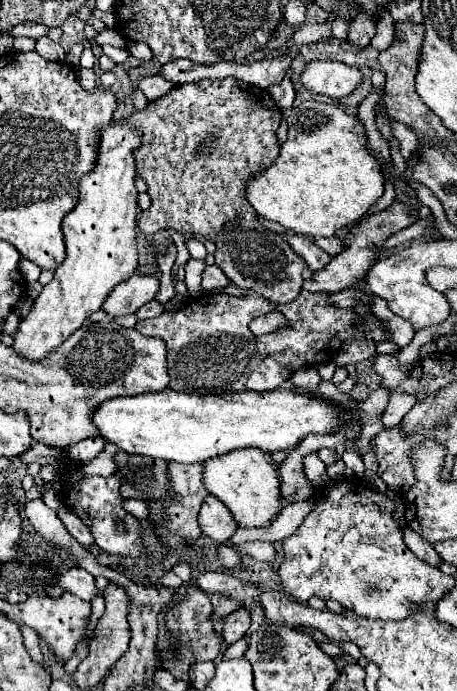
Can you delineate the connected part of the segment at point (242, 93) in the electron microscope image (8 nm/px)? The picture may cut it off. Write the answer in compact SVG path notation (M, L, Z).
M224 77L176 85L170 93L150 101L142 111L126 119L144 133L142 147L134 157L138 157L138 175L148 183L148 195L152 199L150 209L142 211L138 217L138 229L144 235L152 235L172 227L182 235L198 233L206 239L212 239L216 243L216 265L226 273L226 277L236 287L244 291L256 291L272 303L288 303L290 299L296 299L302 281L310 279L312 275L304 259L294 253L282 235L272 235L262 227L256 211L246 199L248 179L262 171L262 167L268 167L280 153L280 143L276 137L280 117L280 107L266 89L242 83L236 77Z

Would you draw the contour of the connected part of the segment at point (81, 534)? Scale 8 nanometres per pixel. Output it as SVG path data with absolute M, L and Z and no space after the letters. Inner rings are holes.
M58 509L58 519L64 523L64 527L68 529L68 533L84 547L90 547L94 543L90 529L78 519L78 515L74 515L74 511L70 509Z

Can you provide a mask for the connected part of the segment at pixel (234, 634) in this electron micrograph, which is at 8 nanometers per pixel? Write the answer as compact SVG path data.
M240 607L238 611L234 611L234 613L230 613L228 617L224 617L222 641L224 641L226 645L236 643L238 639L242 639L242 637L246 635L248 627L250 627L250 613L248 613L244 607Z

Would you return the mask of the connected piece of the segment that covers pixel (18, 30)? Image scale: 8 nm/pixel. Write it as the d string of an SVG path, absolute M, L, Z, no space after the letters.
M22 23L22 27L14 27L14 31L6 31L6 33L14 35L14 37L34 37L34 39L38 39L38 37L46 35L46 31L48 31L48 27L42 27L42 25L36 25L36 23Z

